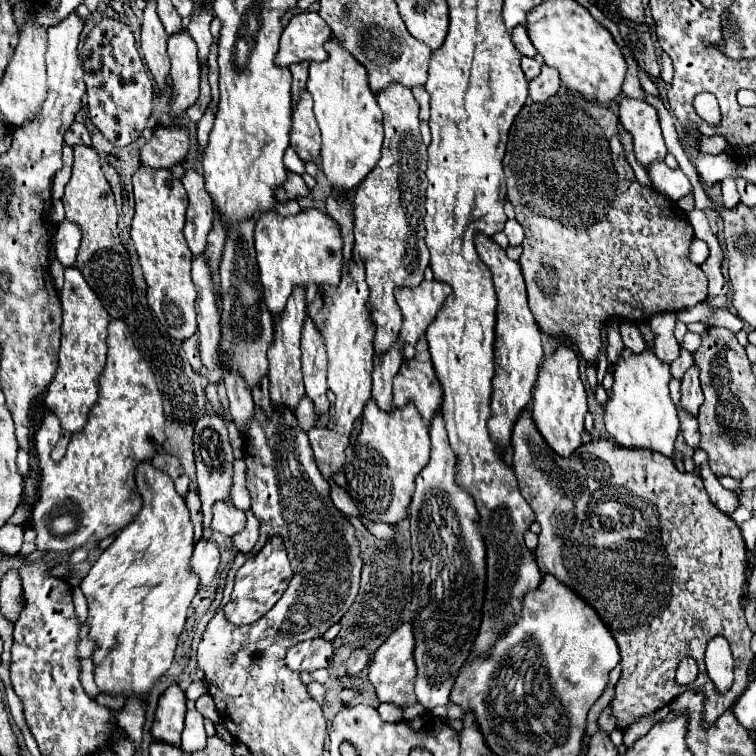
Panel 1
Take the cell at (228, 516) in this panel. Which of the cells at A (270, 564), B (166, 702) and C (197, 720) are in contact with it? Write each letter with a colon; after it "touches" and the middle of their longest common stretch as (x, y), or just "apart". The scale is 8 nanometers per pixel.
A: apart
B: apart
C: apart

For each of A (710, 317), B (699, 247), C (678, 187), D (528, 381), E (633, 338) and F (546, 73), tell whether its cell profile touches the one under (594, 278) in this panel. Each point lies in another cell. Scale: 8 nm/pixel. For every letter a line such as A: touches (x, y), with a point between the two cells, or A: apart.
A: touches (691, 307)
B: touches (688, 253)
C: touches (664, 194)
D: touches (527, 297)
E: touches (630, 321)
F: touches (545, 100)

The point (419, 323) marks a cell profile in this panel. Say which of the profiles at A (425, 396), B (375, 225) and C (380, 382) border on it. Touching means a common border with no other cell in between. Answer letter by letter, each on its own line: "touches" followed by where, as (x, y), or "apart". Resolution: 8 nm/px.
A: touches (414, 348)
B: touches (399, 306)
C: touches (400, 350)

